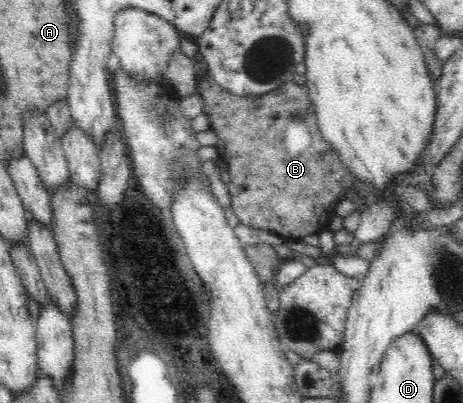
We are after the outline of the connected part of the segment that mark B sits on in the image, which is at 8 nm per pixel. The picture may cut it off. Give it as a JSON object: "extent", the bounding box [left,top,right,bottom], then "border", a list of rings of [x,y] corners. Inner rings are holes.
{"extent":[196,67,355,240],"border":[[[203,67],[197,78],[196,89],[201,96],[203,113],[209,119],[210,128],[218,135],[215,147],[219,157],[227,164],[226,181],[231,195],[231,205],[239,223],[257,228],[265,235],[279,234],[283,239],[293,240],[327,230],[336,203],[350,194],[349,187],[355,177],[346,167],[343,167],[336,151],[323,139],[307,86],[295,84],[293,81],[283,83],[277,89],[260,97],[251,97],[253,99],[253,107],[251,107],[251,101],[247,101],[247,97],[245,99],[241,99],[241,96],[235,97],[235,94],[221,87]],[[235,139],[237,141],[249,139],[251,157],[245,157],[247,155],[245,145],[235,145],[235,149],[239,147],[237,153],[227,151],[230,142],[234,142]]]}

